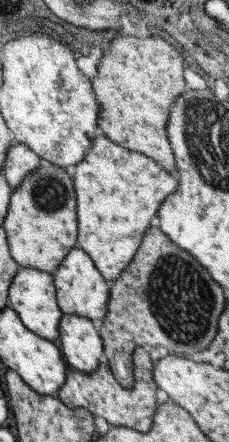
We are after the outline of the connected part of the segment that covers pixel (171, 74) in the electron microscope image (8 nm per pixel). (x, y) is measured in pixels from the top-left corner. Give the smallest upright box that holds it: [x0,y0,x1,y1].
[92,35,184,173]

